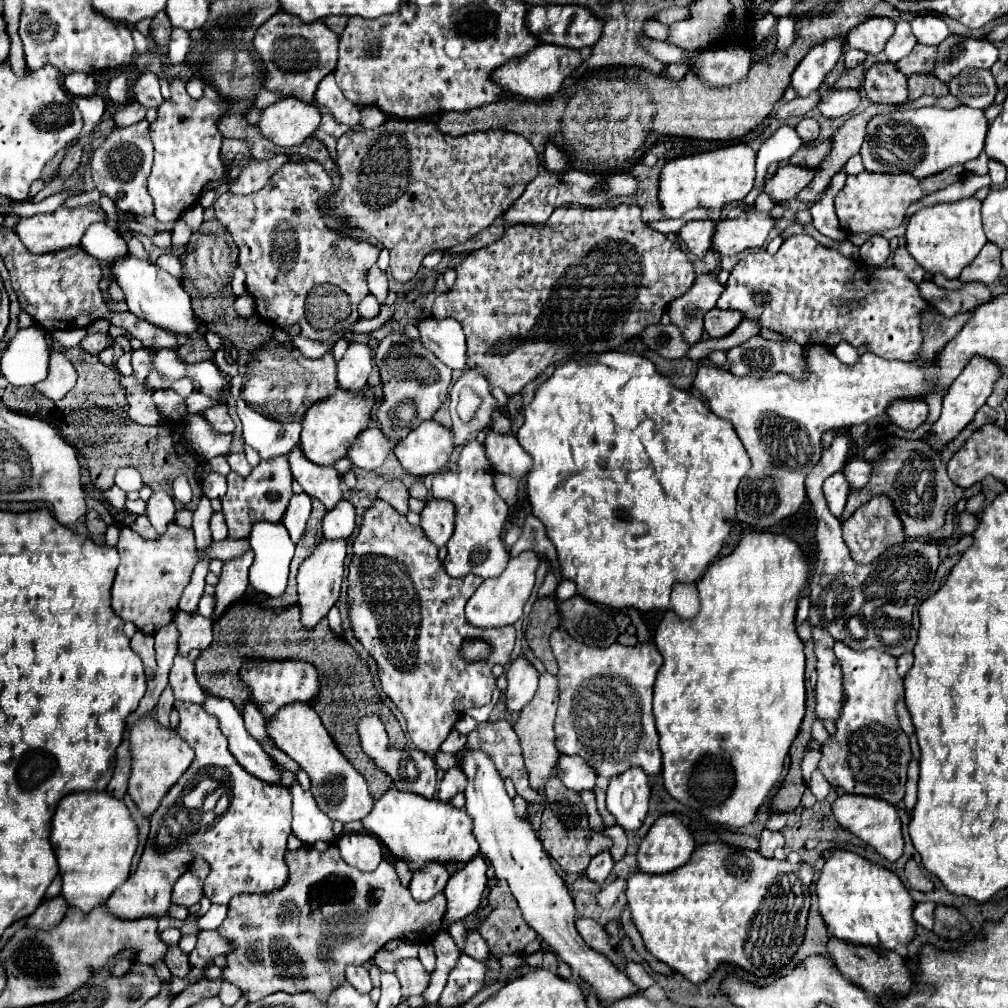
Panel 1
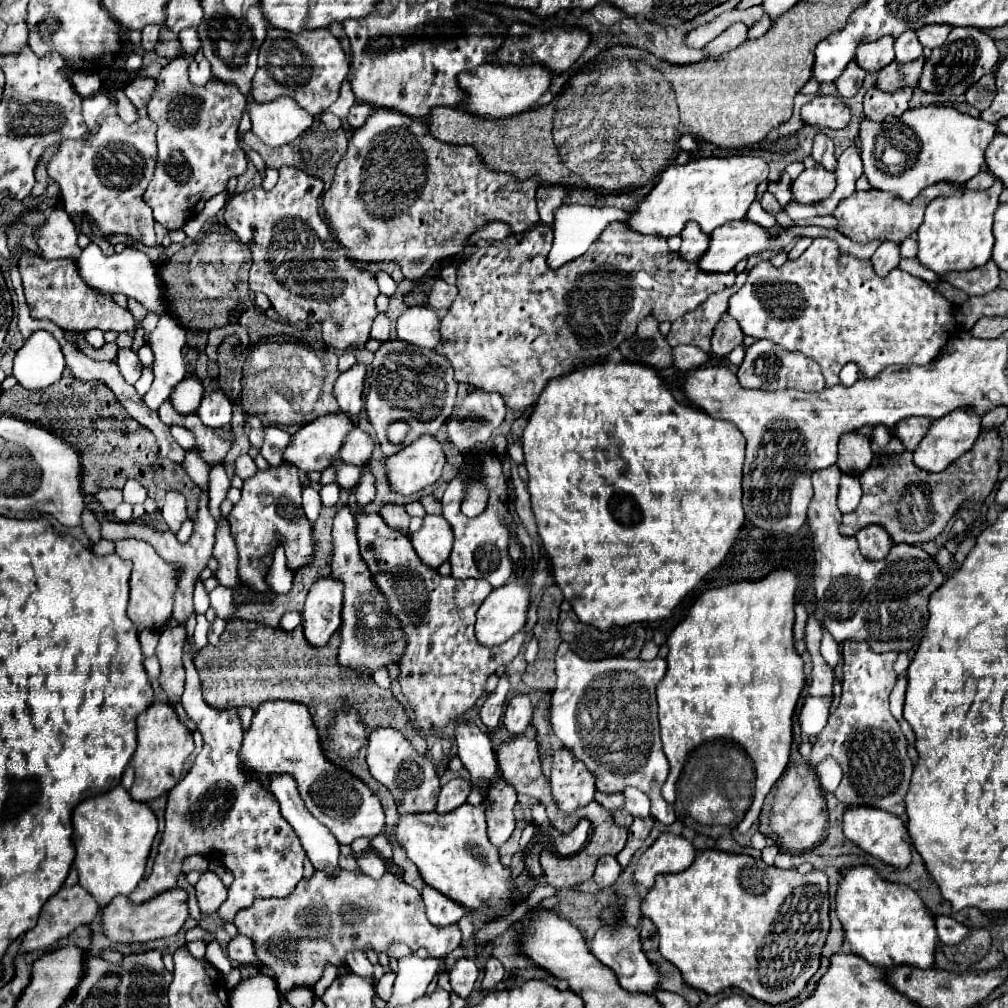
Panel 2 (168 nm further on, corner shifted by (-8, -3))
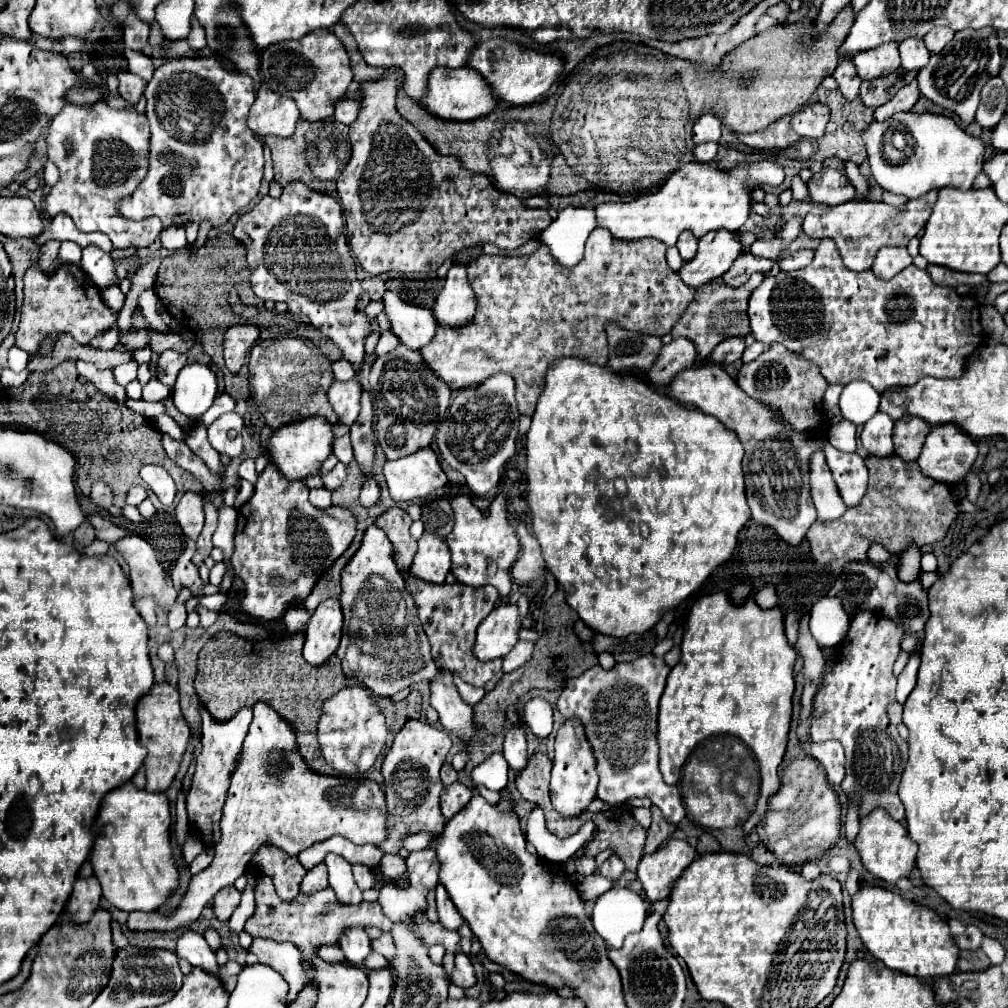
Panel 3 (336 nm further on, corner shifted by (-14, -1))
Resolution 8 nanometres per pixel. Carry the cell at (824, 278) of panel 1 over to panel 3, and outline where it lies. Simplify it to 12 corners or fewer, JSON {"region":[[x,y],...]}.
{"region":[[832,239],[766,275],[750,331],[878,393],[960,377],[980,304]]}

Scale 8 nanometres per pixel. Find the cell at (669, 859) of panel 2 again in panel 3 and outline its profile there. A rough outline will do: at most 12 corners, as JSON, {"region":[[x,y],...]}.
{"region":[[682,839],[640,859],[636,869],[650,901],[666,899],[694,861]]}

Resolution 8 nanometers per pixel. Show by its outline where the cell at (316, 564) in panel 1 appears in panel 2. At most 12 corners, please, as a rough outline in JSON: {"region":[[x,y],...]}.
{"region":[[318,579],[304,637],[322,647],[340,627],[342,583]]}

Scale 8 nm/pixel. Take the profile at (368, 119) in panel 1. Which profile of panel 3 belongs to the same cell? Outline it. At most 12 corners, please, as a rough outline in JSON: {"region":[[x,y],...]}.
{"region":[[342,99],[336,121],[352,125],[360,113],[360,101]]}

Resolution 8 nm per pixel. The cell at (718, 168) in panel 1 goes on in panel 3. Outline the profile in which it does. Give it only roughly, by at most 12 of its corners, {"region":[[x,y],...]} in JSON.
{"region":[[776,161],[686,163],[652,195],[596,207],[618,239],[740,231]]}

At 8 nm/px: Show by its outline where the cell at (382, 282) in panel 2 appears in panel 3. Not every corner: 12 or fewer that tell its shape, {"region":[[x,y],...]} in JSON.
{"region":[[384,293],[394,335],[422,349],[438,325],[426,307]]}

